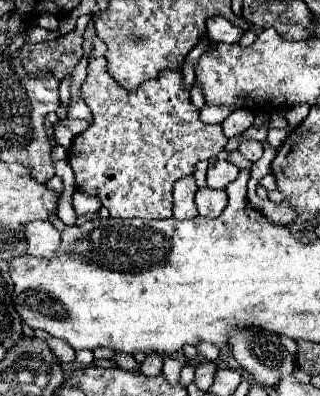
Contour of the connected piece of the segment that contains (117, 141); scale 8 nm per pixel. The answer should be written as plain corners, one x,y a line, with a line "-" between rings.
90,58
82,96
94,114
94,124
72,140
68,162
74,170
76,186
90,196
98,196
114,218
170,218
174,182
194,174
200,160
218,156
226,144
220,126
200,122
198,108
192,106
190,94
182,88
182,72
162,72
160,78
142,84
136,92
128,92
110,78
102,58

